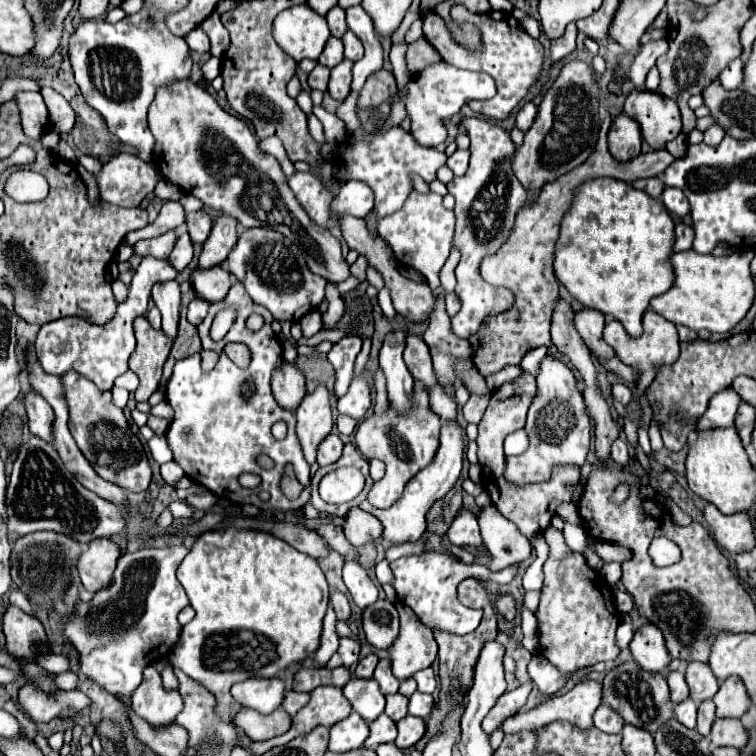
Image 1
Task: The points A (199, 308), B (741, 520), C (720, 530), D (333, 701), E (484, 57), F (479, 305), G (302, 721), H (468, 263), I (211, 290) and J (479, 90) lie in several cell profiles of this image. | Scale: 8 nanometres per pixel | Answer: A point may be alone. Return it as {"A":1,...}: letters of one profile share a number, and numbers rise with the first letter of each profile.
{"A":1,"B":2,"C":2,"D":3,"E":4,"F":5,"G":3,"H":5,"I":6,"J":7}

